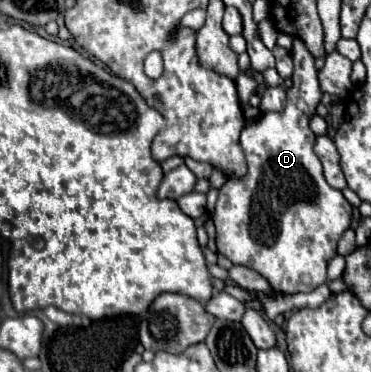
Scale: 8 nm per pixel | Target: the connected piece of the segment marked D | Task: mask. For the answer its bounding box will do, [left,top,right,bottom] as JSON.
[213,38,353,294]

